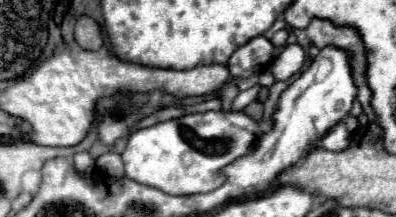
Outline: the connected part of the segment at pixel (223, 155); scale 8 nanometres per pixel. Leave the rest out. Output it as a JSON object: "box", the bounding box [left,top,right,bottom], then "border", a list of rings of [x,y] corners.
{"box":[121,110,261,196],"border":[[[209,110],[185,114],[131,134],[121,158],[125,174],[145,186],[159,188],[173,196],[211,192],[225,180],[219,172],[233,160],[253,152],[261,132],[259,122],[245,112]]]}

